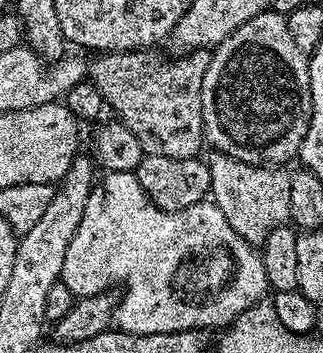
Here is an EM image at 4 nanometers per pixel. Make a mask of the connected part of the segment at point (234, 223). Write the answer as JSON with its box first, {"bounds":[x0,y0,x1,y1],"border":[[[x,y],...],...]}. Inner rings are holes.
{"bounds":[207,153,291,245],"border":[[[220,153],[210,156],[207,162],[211,173],[211,199],[243,241],[260,245],[276,227],[289,223],[291,174],[284,166],[244,163]]]}

